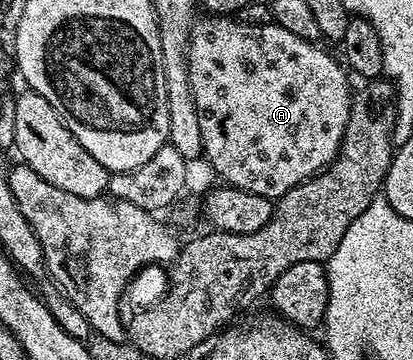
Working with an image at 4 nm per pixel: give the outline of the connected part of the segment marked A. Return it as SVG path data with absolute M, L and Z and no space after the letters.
M228 16L205 19L195 19L189 25L188 55L186 57L188 82L192 86L192 98L196 102L196 110L200 118L200 134L204 138L204 146L202 147L204 156L227 185L243 188L245 192L260 194L261 196L271 198L282 196L298 184L304 183L308 177L315 176L322 169L328 167L333 162L334 157L337 156L350 117L350 105L352 103L351 77L348 75L347 69L337 59L334 61L324 49L318 48L322 46L319 46L315 41L300 38L296 34L288 34L288 30L284 30L279 24L242 24L236 18Z

